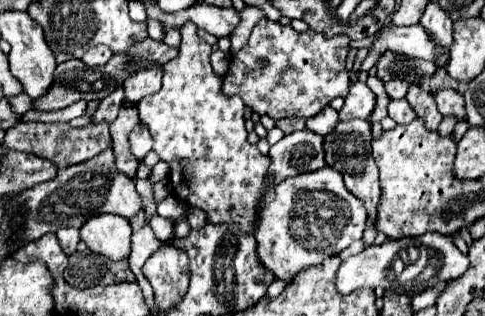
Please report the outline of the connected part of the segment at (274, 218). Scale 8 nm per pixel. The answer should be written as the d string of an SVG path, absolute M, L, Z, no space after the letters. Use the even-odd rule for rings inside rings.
M186 23L180 29L182 41L178 47L178 57L168 61L162 77L162 89L156 95L148 95L138 103L140 121L150 129L154 137L154 151L170 169L182 171L182 181L174 183L174 193L188 205L204 209L208 221L212 223L238 223L242 231L254 233L258 241L260 261L280 279L292 279L300 269L320 265L324 257L338 255L352 241L362 239L366 229L366 209L362 201L354 197L342 181L342 175L332 167L322 167L312 173L302 173L288 179L282 185L266 185L266 171L270 159L260 155L256 145L246 141L248 133L244 129L244 103L238 97L226 97L222 93L222 79L214 73L210 65L210 45L196 35L196 25ZM262 203L262 209L256 205Z

